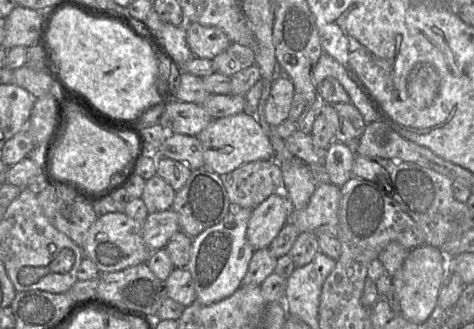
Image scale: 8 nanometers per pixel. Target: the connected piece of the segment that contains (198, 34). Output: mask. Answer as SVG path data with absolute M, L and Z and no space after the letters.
M187 23L185 28L186 41L194 57L212 60L232 44L229 37L217 27Z

